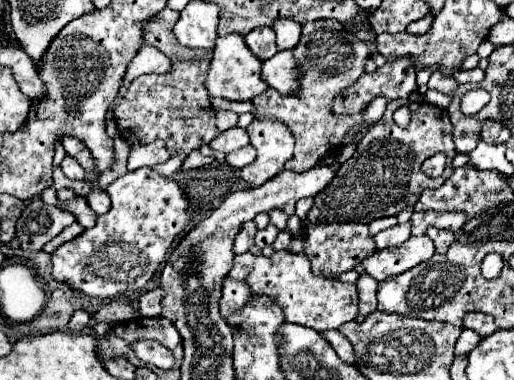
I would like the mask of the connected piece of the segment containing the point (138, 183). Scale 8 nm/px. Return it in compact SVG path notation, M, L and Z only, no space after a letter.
M142 167L138 171L122 175L120 179L110 183L106 191L112 199L112 209L106 215L100 215L98 223L92 229L86 229L82 235L78 235L78 239L58 247L58 251L52 253L52 277L56 281L72 285L76 291L98 299L112 299L126 291L142 291L156 273L158 265L164 261L168 247L186 229L194 213L178 183L172 177L158 175L152 167Z

